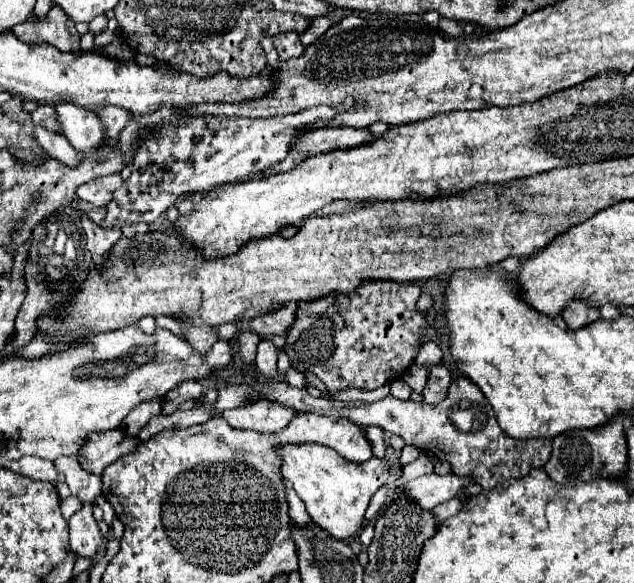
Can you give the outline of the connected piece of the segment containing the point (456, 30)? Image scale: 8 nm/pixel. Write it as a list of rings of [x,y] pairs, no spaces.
[[[440,18],[440,28],[446,32],[446,36],[452,36],[452,38],[458,38],[462,36],[462,24],[458,20],[450,20],[450,18]]]

